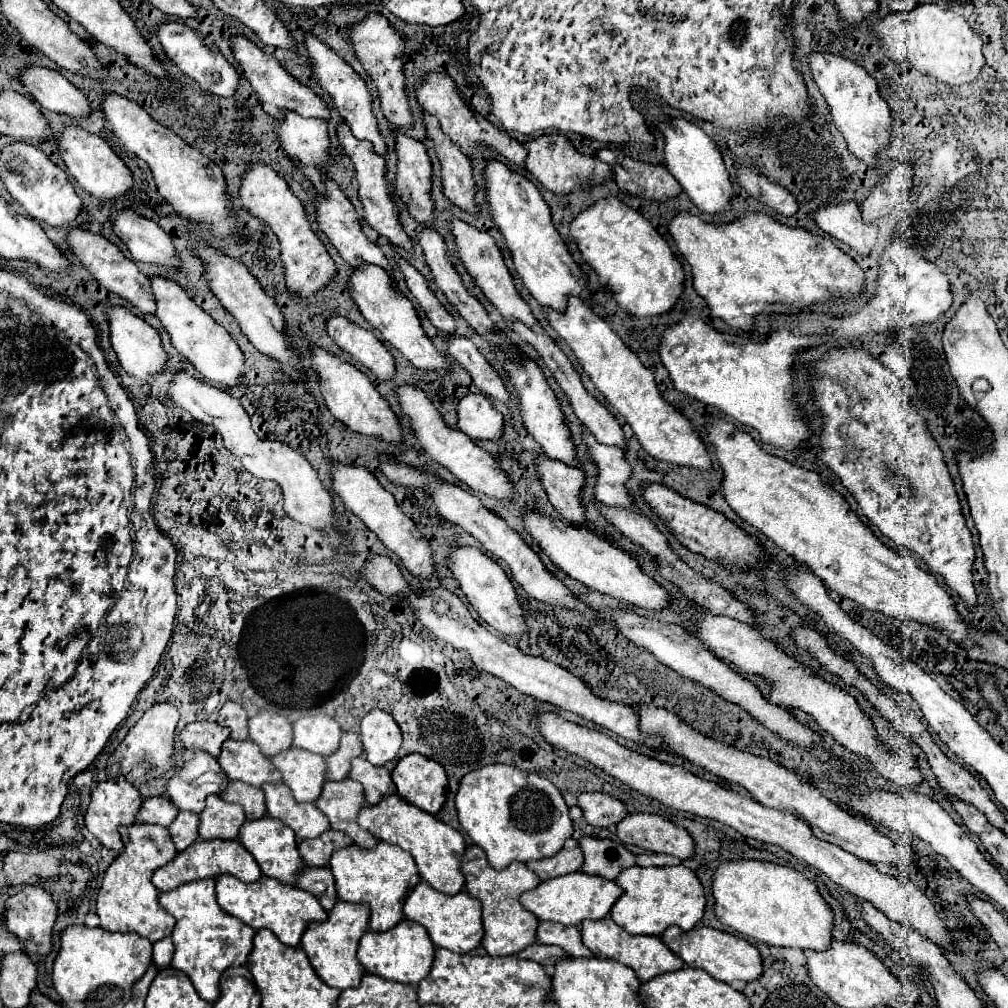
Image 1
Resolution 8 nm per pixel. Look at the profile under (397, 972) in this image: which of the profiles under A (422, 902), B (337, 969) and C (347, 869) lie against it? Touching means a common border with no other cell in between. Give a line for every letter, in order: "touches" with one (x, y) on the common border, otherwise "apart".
A: touches (424, 928)
B: touches (357, 950)
C: touches (389, 928)

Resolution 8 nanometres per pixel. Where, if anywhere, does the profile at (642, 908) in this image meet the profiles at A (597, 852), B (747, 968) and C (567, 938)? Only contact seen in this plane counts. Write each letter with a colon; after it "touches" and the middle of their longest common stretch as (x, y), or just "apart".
A: touches (623, 871)
B: touches (680, 928)
C: apart

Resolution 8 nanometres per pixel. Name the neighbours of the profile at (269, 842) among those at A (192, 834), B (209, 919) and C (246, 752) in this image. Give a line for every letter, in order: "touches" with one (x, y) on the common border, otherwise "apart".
A: apart
B: apart
C: apart

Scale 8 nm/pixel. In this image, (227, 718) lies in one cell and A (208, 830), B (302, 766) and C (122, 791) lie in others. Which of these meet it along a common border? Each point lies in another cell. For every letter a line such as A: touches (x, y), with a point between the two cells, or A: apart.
A: apart
B: apart
C: apart

